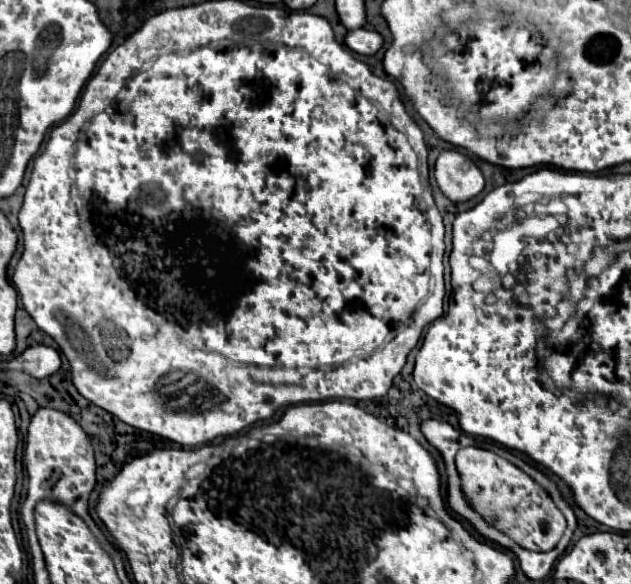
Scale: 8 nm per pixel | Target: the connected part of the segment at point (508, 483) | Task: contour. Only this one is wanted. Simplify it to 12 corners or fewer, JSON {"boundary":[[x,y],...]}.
{"boundary":[[478,447],[456,453],[468,507],[528,551],[566,519],[524,471]]}

